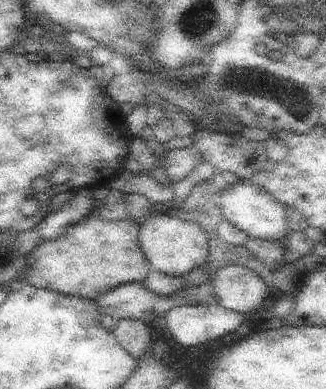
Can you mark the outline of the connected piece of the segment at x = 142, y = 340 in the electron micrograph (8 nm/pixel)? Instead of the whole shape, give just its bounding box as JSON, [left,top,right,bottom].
[113,318,151,360]

